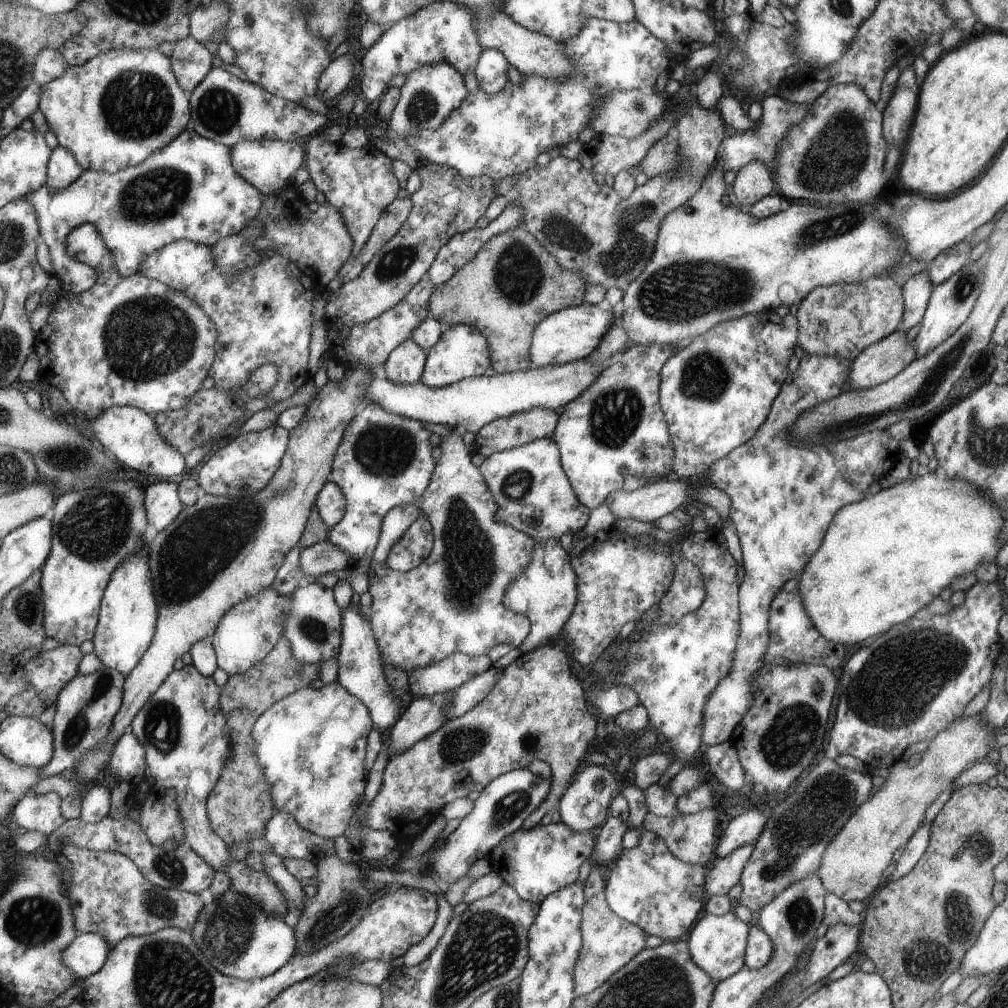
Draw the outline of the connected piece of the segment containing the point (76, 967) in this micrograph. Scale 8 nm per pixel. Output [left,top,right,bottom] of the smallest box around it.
[63,933,111,982]

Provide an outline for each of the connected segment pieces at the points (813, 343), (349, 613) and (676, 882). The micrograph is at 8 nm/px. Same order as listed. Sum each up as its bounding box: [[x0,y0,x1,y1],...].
[[798,275,906,361],[337,604,403,732],[606,830,708,941]]

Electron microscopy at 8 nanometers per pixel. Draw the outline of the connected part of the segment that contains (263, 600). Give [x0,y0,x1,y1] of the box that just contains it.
[212,586,291,675]

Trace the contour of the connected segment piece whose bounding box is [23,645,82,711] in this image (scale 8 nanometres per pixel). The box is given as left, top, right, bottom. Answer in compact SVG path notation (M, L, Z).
M60 645L53 650L40 652L23 666L29 683L43 697L45 710L54 708L59 692L78 674L80 660L82 652L78 645Z

